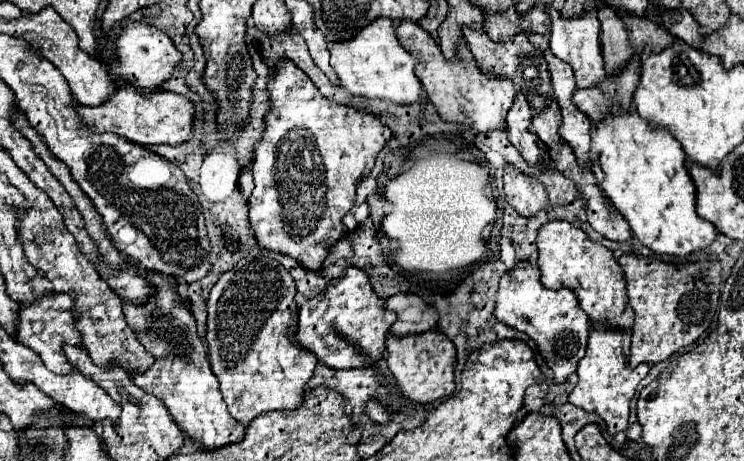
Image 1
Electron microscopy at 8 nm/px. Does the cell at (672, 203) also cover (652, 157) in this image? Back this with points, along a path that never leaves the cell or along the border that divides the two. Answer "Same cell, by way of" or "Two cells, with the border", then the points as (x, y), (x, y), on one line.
Same cell, by way of (665, 181)

